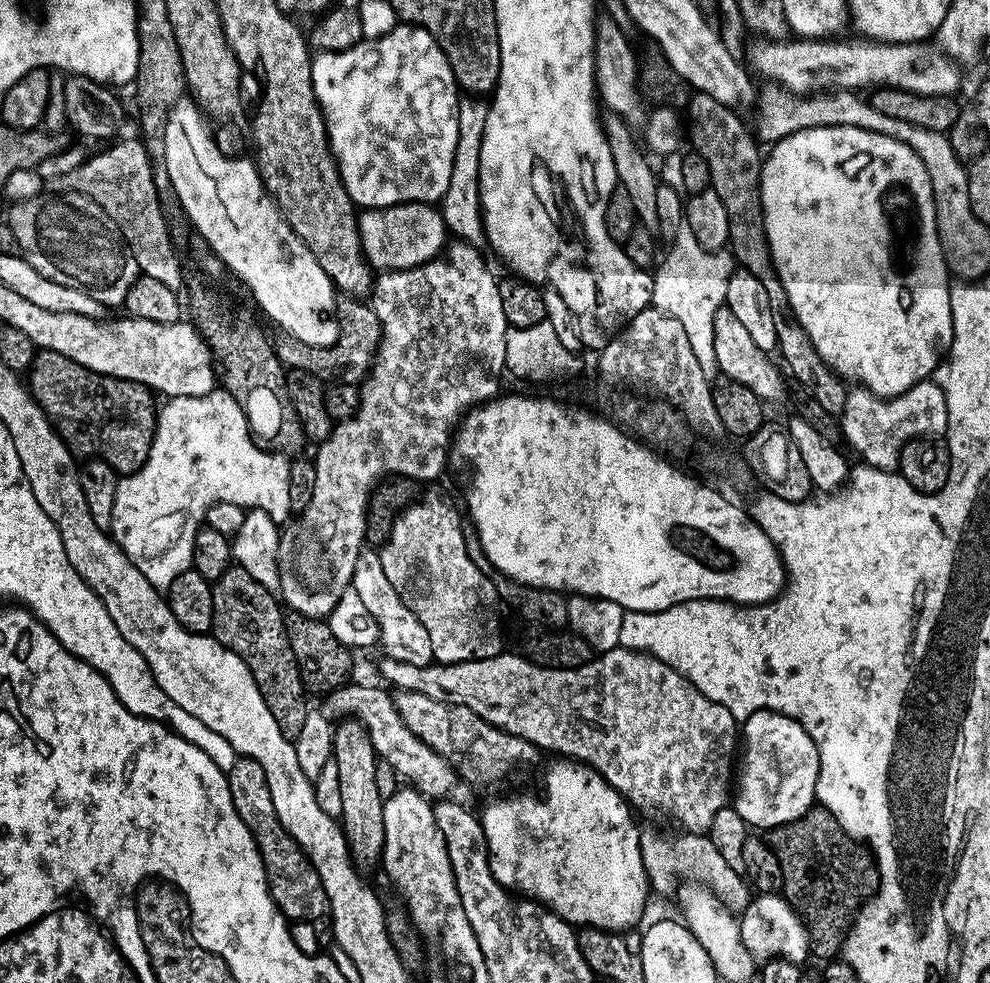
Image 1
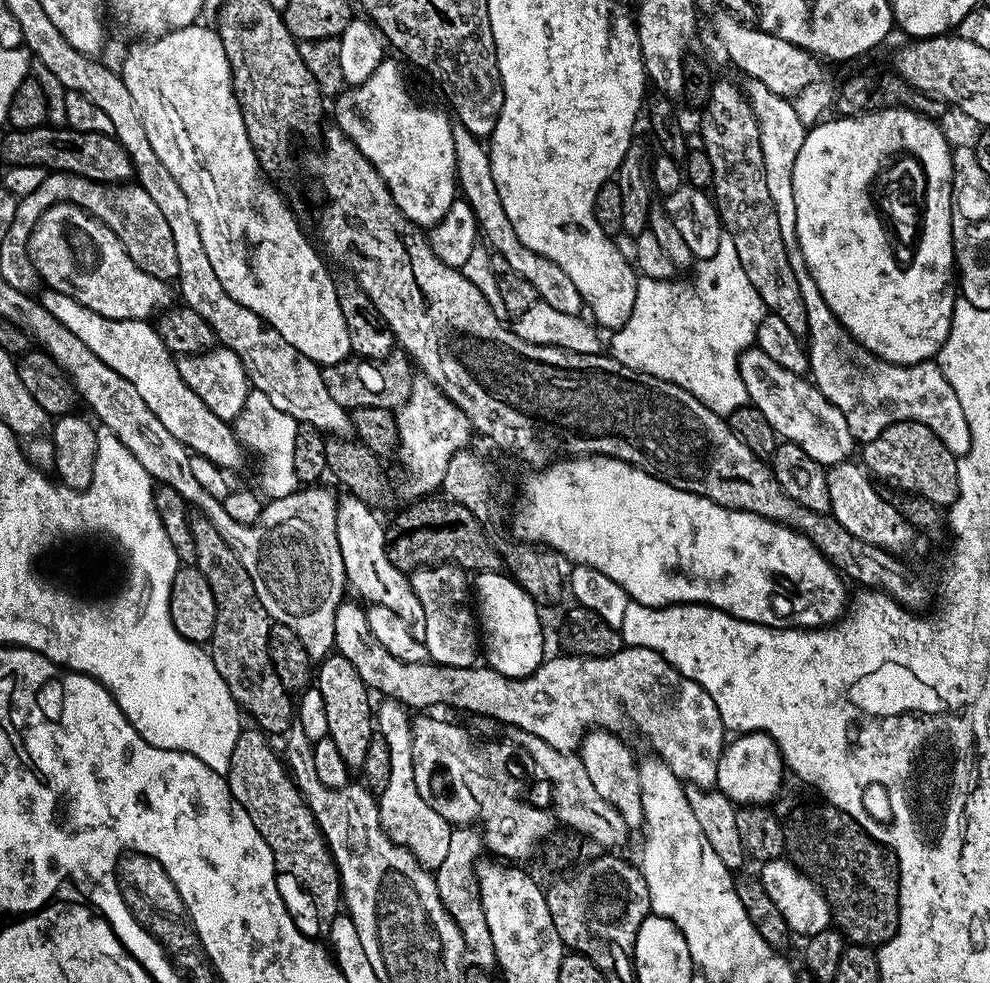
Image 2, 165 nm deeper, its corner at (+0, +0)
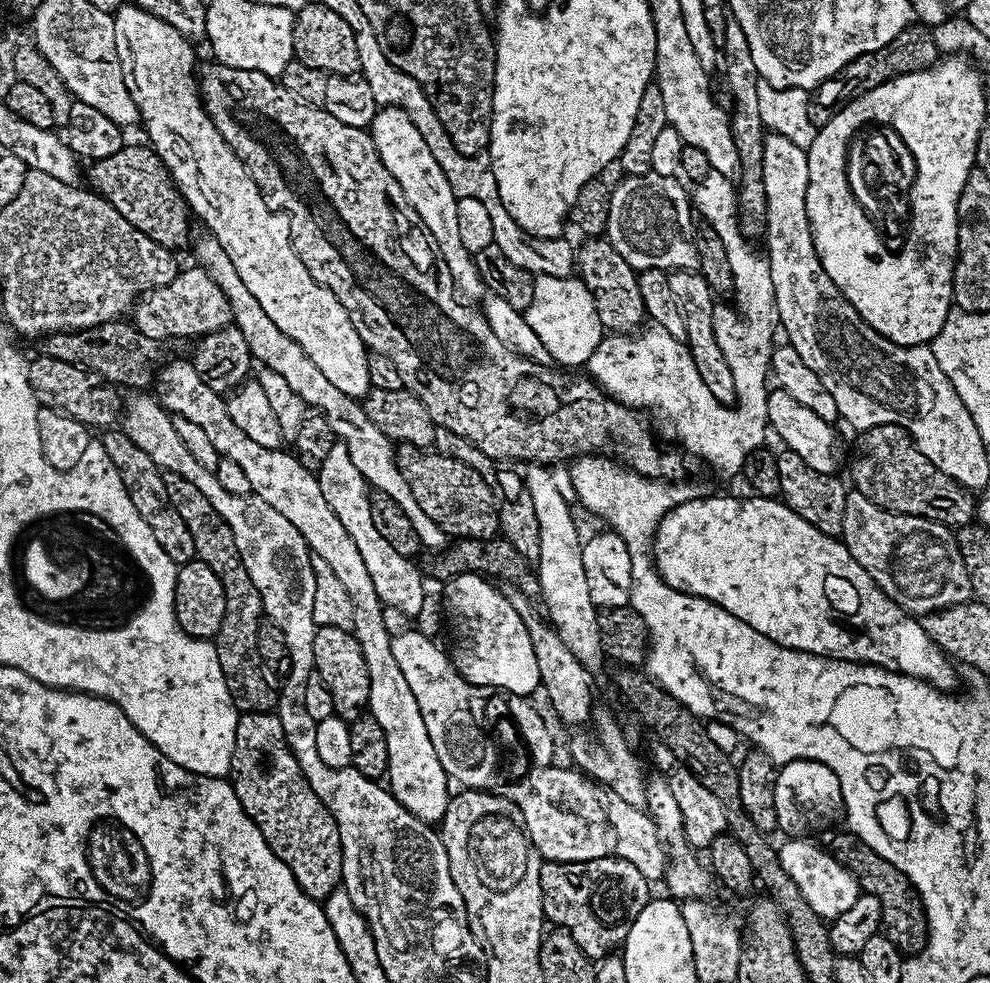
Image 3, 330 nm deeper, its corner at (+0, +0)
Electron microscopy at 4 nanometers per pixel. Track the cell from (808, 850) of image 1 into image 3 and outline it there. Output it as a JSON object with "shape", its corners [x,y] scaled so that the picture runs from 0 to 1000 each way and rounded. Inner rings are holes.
{"shape":[[[860,848],[842,851],[838,866],[844,876],[853,880],[858,889],[868,897],[870,908],[887,914],[891,940],[899,958],[903,958],[903,962],[913,970],[932,968],[937,961],[937,935],[933,929],[933,921],[923,910],[923,904],[911,885],[907,885],[905,880],[879,865],[867,851]]]}

